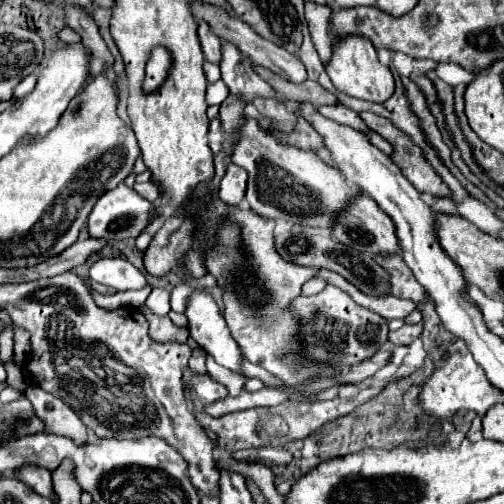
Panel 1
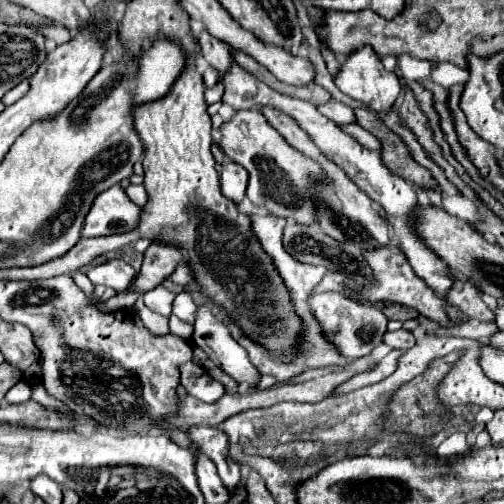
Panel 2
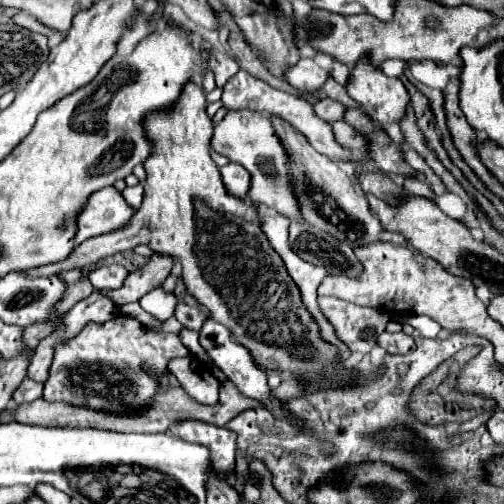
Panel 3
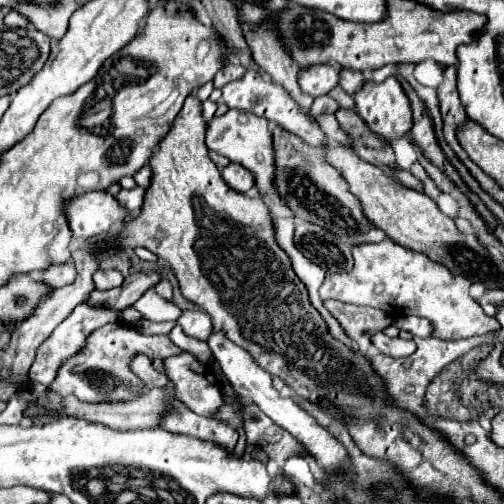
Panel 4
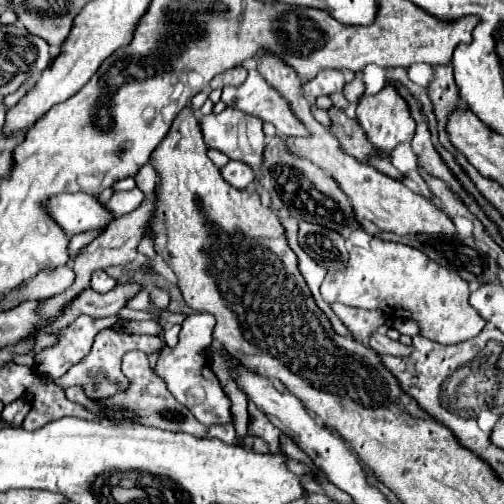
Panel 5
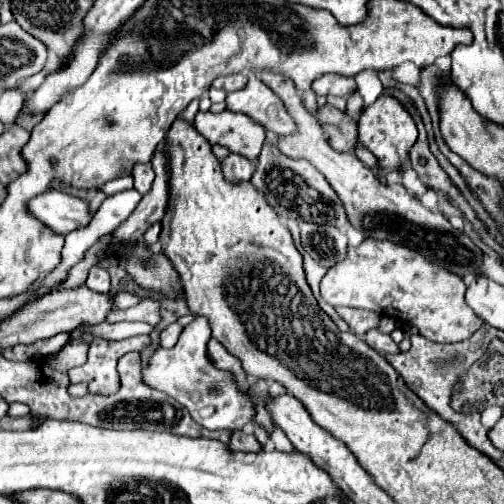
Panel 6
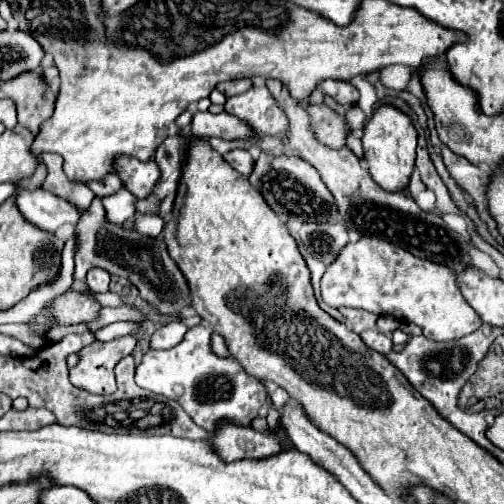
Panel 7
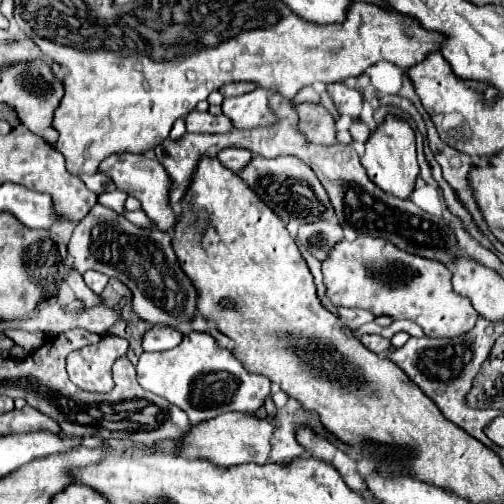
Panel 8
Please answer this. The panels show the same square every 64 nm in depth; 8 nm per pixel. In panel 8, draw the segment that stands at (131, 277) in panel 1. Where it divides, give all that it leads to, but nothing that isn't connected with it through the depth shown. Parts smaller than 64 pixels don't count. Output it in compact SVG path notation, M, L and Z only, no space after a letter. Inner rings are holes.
M88 270L84 274L84 280L88 284L88 288L92 288L96 294L102 294L102 290L106 288L108 284L108 276L104 276L102 272L96 272L96 270Z

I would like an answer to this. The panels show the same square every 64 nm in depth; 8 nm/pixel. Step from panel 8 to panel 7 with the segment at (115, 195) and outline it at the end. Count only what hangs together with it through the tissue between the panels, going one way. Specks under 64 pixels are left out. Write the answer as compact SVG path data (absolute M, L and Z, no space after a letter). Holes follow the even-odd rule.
M126 188L118 190L112 196L102 198L104 202L104 210L106 210L106 222L108 224L124 224L128 218L132 218L136 214L136 196L132 192L128 192Z

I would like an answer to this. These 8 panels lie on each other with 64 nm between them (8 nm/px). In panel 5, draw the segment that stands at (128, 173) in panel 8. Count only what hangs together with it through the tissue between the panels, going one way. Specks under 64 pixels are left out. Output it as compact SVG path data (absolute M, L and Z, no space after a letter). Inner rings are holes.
M144 164L140 168L140 172L136 174L136 186L144 192L144 194L152 194L154 186L156 186L156 172L152 168L152 164Z

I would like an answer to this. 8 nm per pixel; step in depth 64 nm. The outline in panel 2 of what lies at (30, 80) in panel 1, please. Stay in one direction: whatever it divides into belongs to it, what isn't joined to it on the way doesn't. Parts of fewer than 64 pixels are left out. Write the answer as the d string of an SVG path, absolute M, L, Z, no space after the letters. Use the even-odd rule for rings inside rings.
M24 80L24 82L20 82L16 88L12 88L8 94L6 94L6 98L4 98L4 104L6 106L10 106L10 104L14 104L16 100L20 100L26 92L28 92L28 88L30 88L30 80Z

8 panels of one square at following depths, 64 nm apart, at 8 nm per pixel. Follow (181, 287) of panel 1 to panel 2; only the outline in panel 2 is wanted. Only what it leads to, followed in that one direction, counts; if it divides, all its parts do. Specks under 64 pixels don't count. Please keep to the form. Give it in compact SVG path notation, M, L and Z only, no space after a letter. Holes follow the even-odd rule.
M182 290L176 294L174 298L174 314L180 318L180 320L186 320L186 322L192 322L192 312L196 312L196 304L192 300L192 294L190 290Z

